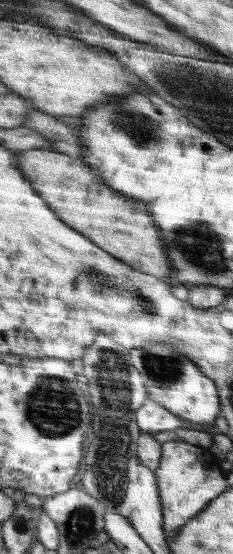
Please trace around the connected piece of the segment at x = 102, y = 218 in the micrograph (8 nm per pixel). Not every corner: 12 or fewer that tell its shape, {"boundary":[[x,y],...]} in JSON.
{"boundary":[[19,152],[67,226],[144,274],[173,270],[147,210],[81,158]]}

